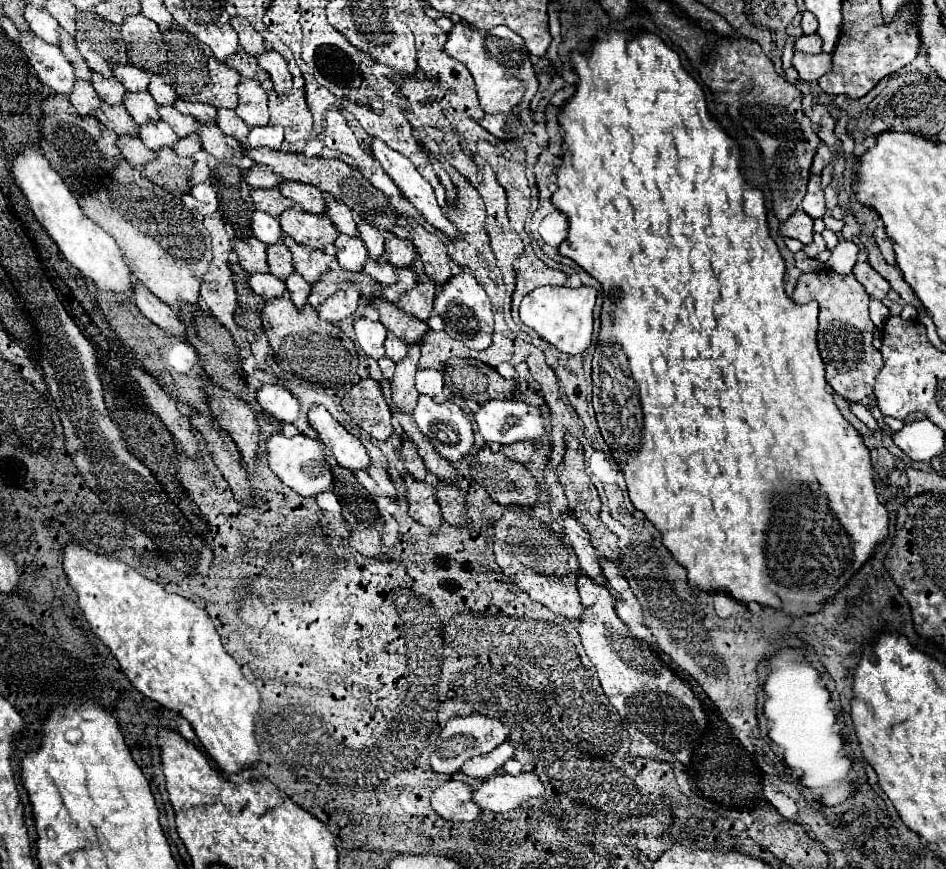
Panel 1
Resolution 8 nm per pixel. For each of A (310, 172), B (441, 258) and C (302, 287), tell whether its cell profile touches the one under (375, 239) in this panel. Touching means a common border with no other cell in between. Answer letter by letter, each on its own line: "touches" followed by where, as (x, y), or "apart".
A: touches (371, 224)
B: apart
C: apart

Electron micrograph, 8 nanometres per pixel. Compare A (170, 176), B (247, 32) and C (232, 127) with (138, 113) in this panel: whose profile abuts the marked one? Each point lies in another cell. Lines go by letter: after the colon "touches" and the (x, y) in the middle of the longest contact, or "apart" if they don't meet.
A: apart
B: apart
C: apart

